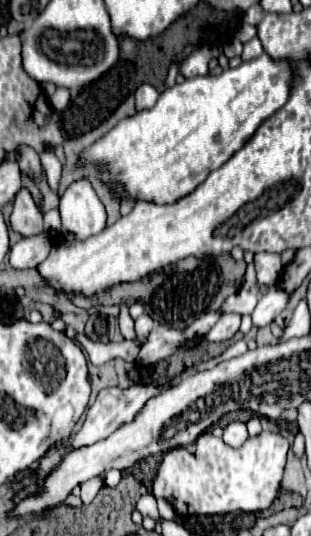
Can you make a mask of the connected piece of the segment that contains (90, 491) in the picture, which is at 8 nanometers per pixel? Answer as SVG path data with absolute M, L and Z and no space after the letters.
M101 476L91 478L89 482L83 482L83 484L81 484L81 500L83 500L83 504L91 504L93 498L97 496L97 492L99 492L103 486L105 486L105 480L103 480Z

